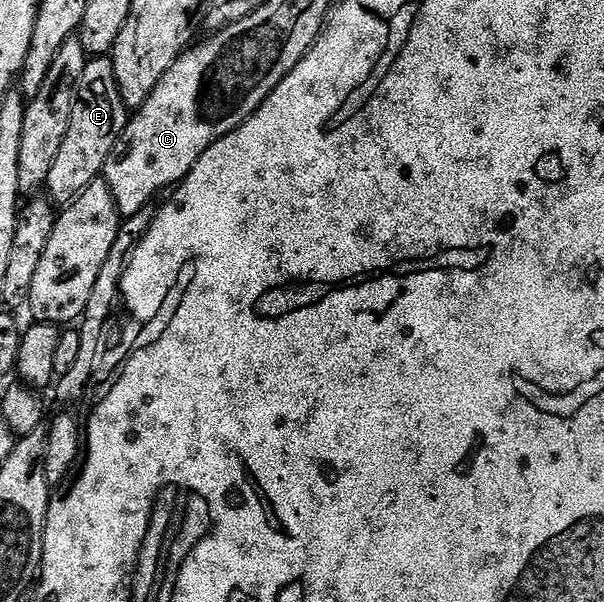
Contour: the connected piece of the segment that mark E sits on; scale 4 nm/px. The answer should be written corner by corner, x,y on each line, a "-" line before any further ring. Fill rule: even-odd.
90,58
83,69
83,77
79,77
77,82
67,137
63,137
59,157
55,157
55,165
51,165
51,173
45,182
48,198
54,204
72,203
79,193
83,193
83,189
87,189
87,185
91,185
91,181
102,178
107,157
117,144
117,138
124,133
126,122
127,108
115,81
112,58

